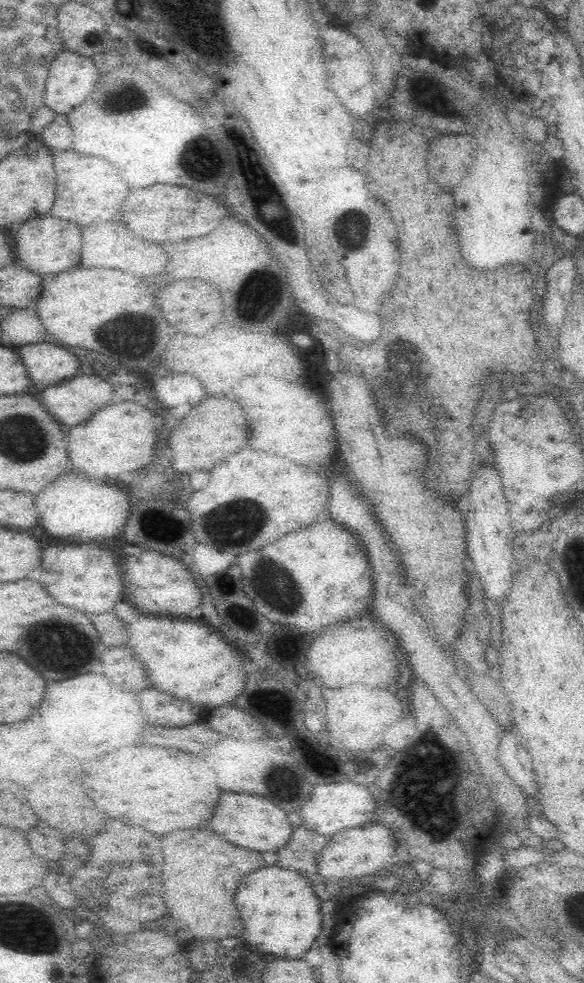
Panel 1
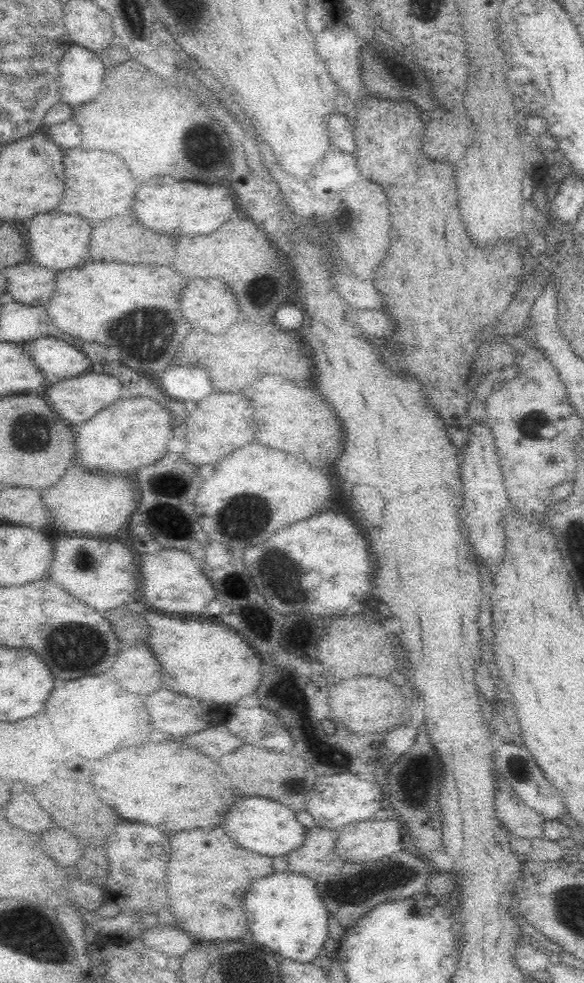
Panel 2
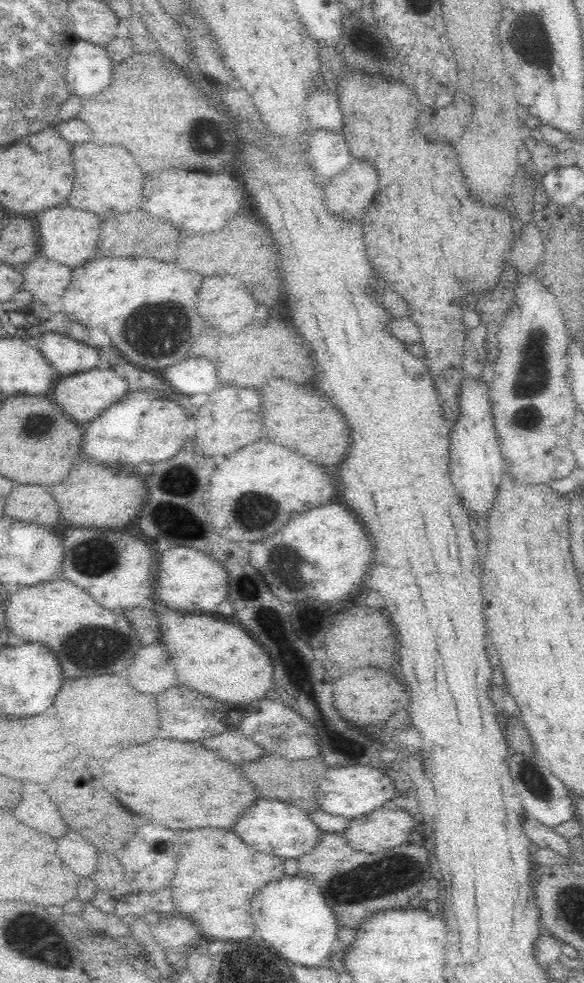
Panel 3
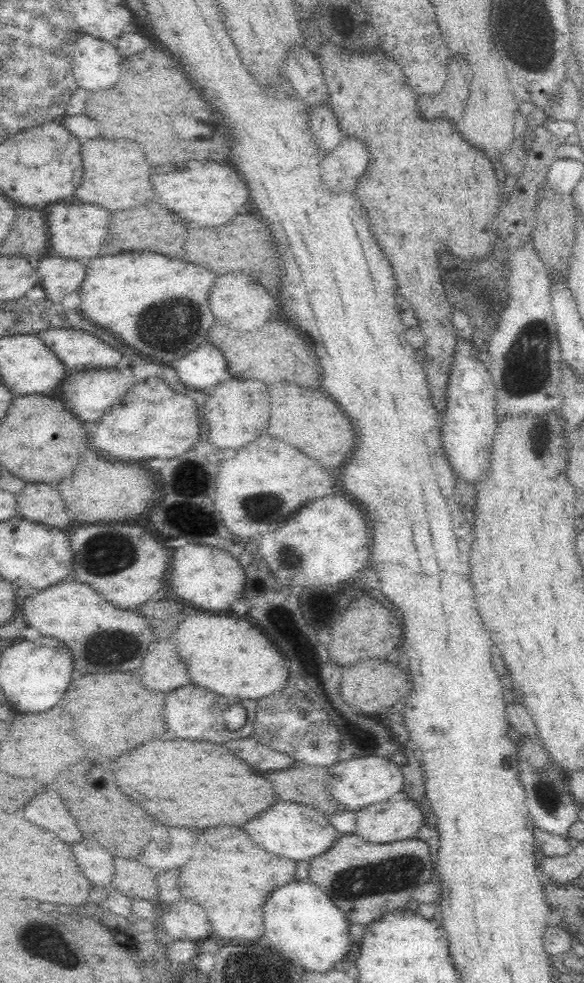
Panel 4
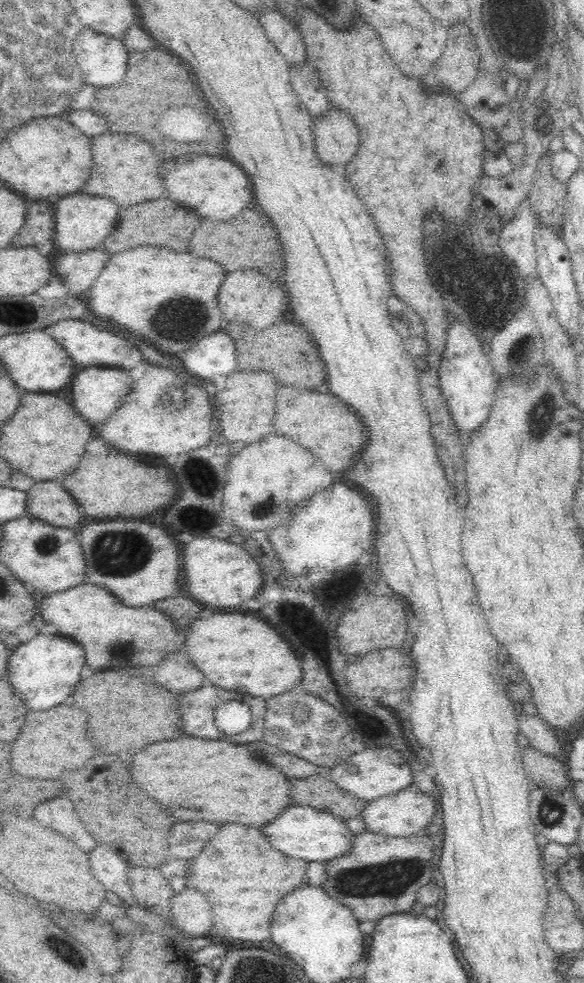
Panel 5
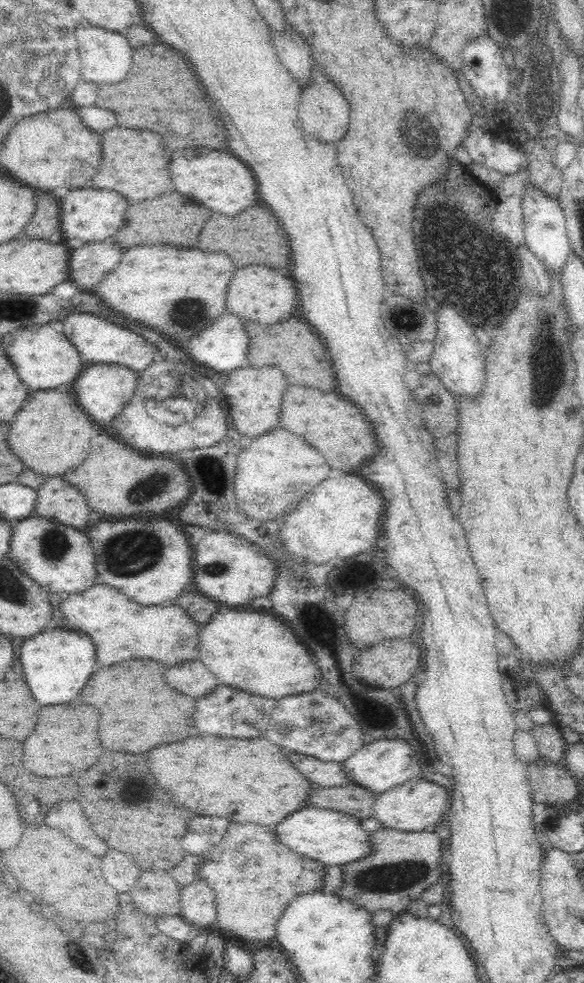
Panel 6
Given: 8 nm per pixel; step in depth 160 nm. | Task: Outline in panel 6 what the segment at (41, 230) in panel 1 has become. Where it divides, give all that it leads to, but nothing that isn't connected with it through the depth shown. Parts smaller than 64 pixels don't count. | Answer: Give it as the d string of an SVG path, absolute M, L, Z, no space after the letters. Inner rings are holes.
M86 186L69 190L62 199L60 208L62 208L62 220L60 220L62 242L66 247L74 250L86 243L110 240L112 234L124 224L124 214L128 204L116 192L94 190Z

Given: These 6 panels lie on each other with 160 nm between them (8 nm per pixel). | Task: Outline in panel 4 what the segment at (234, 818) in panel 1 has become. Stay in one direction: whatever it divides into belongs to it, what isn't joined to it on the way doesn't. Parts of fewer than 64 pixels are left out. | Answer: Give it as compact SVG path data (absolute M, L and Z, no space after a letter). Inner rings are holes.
M276 802L268 810L264 810L260 816L244 824L244 830L250 834L250 838L256 844L262 844L262 848L270 854L292 858L295 861L306 861L312 856L318 856L326 852L332 842L340 833L328 823L326 814L322 814L308 806L292 804L292 802Z

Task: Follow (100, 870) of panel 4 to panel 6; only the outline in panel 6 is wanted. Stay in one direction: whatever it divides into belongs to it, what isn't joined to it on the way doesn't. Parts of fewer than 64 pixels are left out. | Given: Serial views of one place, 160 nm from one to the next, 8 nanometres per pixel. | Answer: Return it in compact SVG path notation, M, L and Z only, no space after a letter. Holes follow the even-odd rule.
M110 848L100 858L106 882L118 890L118 893L129 893L136 886L136 878L142 871L138 863L124 853Z

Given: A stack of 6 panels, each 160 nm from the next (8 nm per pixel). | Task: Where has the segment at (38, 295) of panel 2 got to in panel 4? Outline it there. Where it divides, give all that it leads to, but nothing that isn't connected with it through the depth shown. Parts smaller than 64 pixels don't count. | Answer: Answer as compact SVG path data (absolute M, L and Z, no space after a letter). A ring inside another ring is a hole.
M39 254L38 285L44 289L48 306L57 307L63 298L78 291L86 272L83 262L66 258L48 258Z

